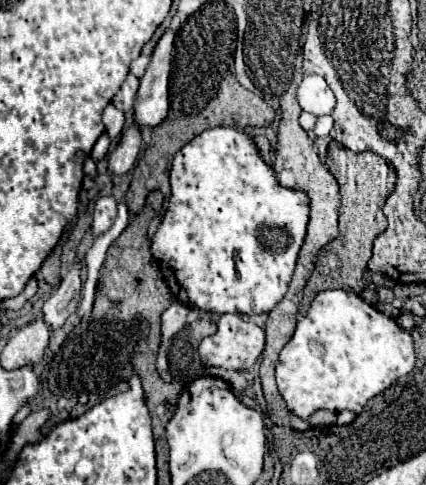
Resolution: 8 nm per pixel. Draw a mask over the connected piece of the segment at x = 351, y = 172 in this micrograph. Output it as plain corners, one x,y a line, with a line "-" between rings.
330,145
328,147
328,159
326,159
328,171
336,177
340,185
340,235
332,239
316,259
316,271
308,279
304,287
304,297
300,303
300,315
308,313
308,307
316,293
326,291
326,289
344,289
344,291
354,291
360,293
364,283
362,275
366,271
366,265
372,257
372,243
374,239
386,229
386,217
382,212
384,201
388,197
388,165
386,161
370,151
364,153
354,153
350,149
344,149
340,153
340,145

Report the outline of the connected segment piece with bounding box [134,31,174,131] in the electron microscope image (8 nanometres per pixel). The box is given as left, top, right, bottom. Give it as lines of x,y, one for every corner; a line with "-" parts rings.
166,31
158,41
152,61
140,79
140,89
134,101
134,123
140,129
152,129
164,123
168,117
170,95
168,95
168,77
170,77
170,59
172,59
174,33

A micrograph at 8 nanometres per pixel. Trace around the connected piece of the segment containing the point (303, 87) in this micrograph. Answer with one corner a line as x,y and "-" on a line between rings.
304,75
298,87
298,103
312,115
330,115
336,105
336,97
320,75

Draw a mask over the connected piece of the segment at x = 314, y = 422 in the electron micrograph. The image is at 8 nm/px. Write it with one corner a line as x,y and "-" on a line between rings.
316,411
310,417
310,425
312,427
322,427
322,425
334,425
336,423
336,413
332,411

